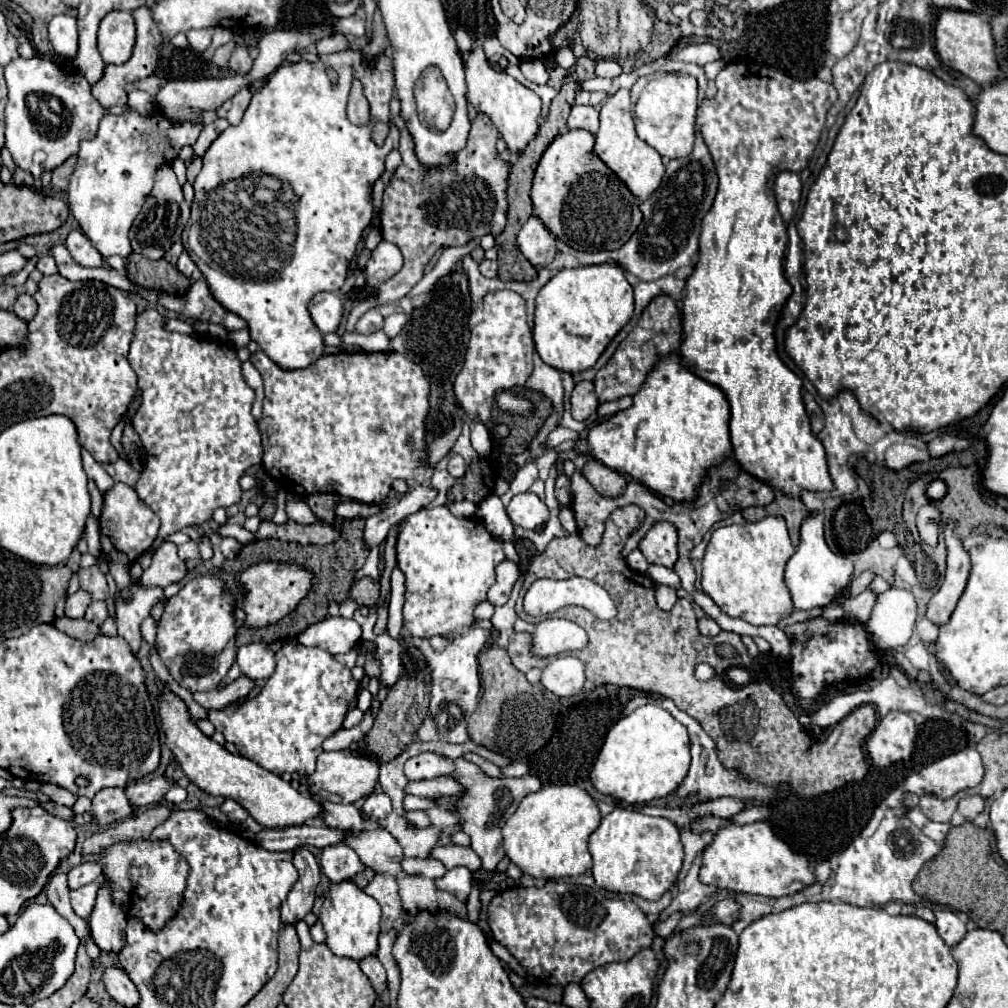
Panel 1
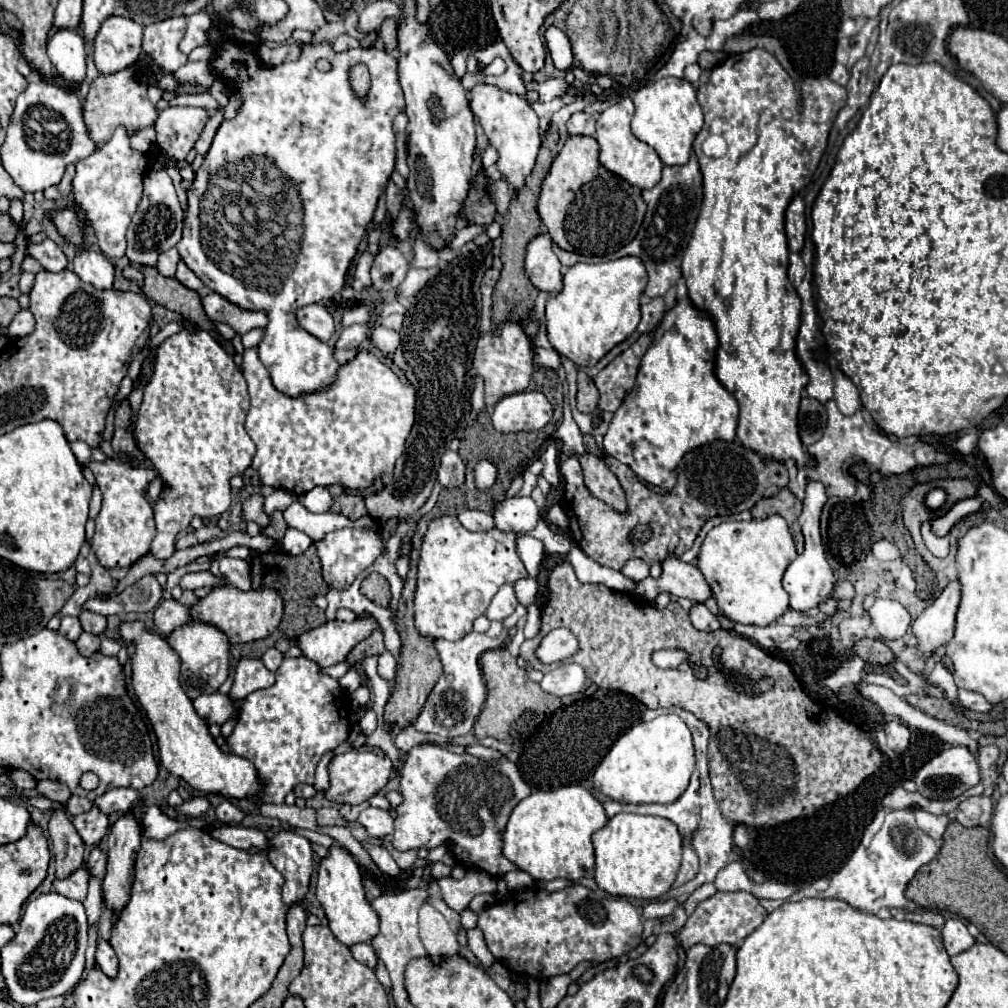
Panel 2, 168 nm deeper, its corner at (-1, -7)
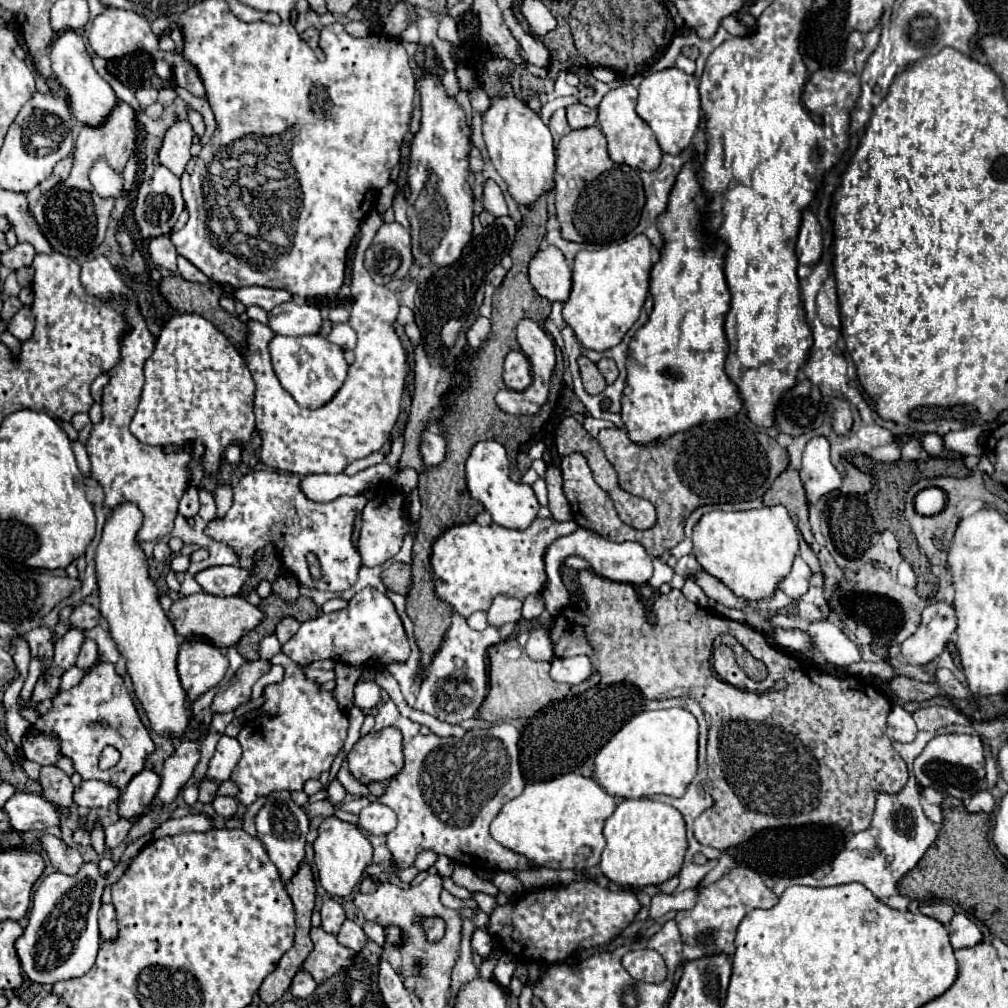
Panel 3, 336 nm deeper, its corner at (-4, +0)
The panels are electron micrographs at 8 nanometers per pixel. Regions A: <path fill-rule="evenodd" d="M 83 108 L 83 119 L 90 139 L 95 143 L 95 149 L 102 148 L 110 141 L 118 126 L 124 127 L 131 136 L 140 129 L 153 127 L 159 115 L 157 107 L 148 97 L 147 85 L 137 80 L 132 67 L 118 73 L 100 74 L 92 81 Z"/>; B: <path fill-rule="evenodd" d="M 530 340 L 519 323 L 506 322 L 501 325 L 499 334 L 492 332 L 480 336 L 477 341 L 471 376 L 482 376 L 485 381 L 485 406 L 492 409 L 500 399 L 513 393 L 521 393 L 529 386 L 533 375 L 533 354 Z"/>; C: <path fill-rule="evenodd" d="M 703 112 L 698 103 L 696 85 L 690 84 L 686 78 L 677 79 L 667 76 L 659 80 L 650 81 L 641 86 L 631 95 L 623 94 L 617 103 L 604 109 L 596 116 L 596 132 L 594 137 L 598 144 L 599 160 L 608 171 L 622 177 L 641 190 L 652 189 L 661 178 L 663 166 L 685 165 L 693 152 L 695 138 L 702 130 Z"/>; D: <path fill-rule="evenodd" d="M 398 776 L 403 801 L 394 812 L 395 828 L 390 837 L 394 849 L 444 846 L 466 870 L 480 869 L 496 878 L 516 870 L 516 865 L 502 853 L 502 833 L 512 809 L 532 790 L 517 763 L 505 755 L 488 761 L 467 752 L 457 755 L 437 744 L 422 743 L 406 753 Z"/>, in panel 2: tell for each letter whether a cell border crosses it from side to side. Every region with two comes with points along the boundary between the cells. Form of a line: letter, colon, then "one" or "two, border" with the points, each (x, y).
A: one
B: one
C: two, border (631, 94), (634, 111), (630, 122), (630, 129), (655, 151), (663, 165)
D: one

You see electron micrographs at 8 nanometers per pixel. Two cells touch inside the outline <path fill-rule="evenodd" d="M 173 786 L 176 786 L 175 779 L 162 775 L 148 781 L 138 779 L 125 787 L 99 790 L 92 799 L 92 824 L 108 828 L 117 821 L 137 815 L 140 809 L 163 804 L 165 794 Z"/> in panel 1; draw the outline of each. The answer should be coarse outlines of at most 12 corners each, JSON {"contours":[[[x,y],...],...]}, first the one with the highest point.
{"contours":[[[165,775],[138,779],[124,787],[126,797],[139,809],[164,802],[176,786]],[[124,787],[99,790],[92,799],[92,824],[108,828],[140,809]]]}

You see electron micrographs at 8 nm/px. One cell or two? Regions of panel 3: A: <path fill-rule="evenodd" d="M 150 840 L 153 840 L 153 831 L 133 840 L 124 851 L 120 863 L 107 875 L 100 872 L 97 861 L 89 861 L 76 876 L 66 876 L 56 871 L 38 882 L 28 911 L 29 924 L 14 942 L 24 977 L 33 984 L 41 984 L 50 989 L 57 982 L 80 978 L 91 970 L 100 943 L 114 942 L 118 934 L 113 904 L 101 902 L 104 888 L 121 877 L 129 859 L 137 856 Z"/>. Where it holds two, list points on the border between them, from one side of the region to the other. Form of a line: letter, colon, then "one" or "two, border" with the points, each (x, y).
A: two, border (102, 904), (97, 912), (97, 926), (101, 941)

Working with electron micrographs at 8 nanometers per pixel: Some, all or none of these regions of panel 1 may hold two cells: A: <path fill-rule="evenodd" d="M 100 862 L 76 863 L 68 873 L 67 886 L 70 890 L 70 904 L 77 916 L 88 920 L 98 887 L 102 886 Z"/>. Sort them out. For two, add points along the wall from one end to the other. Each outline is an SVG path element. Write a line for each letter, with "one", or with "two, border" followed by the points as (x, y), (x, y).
A: two, border (100, 879), (96, 878), (89, 883), (70, 890)

